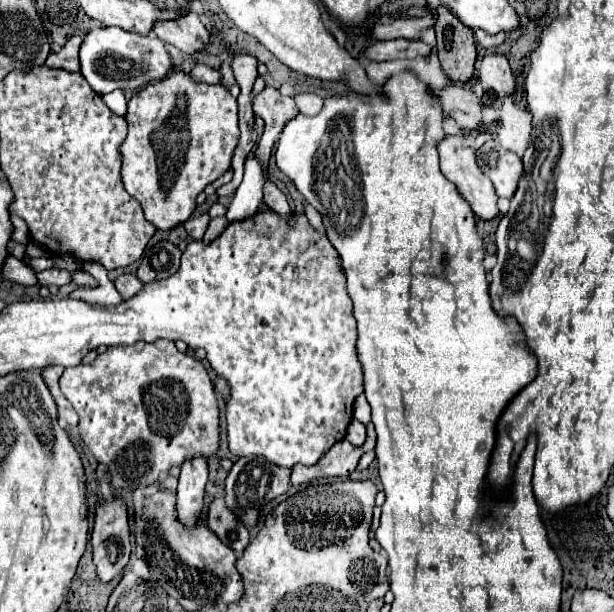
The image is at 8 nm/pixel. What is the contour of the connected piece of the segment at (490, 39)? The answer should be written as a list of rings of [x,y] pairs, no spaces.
[[[476,30],[476,32],[474,32],[474,36],[476,36],[478,44],[480,44],[480,46],[484,46],[484,48],[496,48],[496,46],[500,46],[500,44],[504,42],[504,38],[506,38],[506,34],[504,34],[504,32],[488,34],[488,32],[484,32],[484,30]]]

